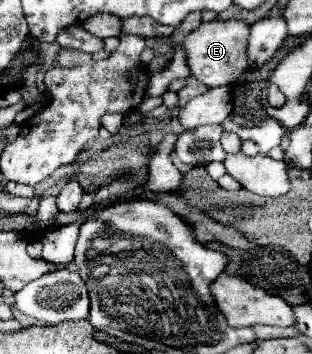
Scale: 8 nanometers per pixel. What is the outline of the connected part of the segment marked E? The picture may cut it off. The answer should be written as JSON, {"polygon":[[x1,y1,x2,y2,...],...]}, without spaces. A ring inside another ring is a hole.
{"polygon":[[241,20,201,22,201,26,187,34,187,38,181,42,191,76,209,88,233,84,247,70,247,36,249,24]]}

